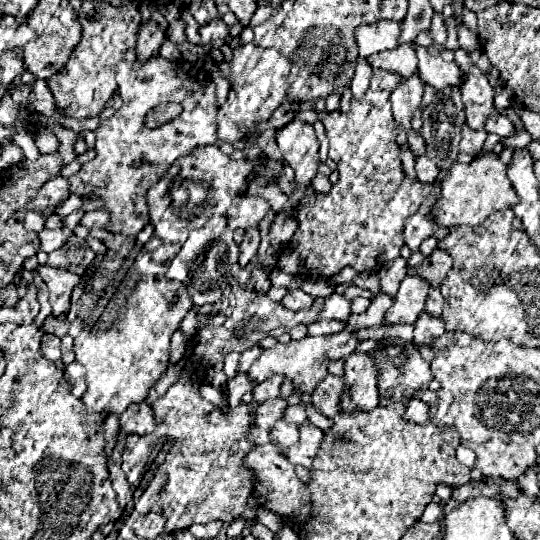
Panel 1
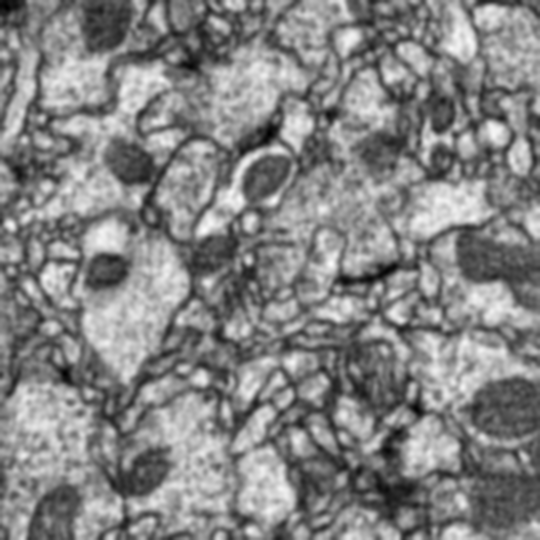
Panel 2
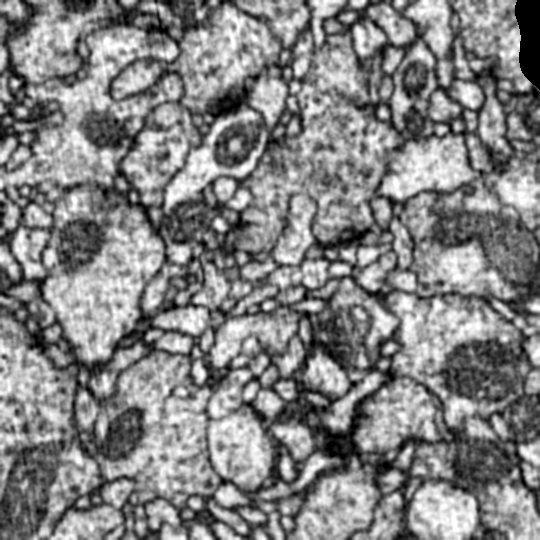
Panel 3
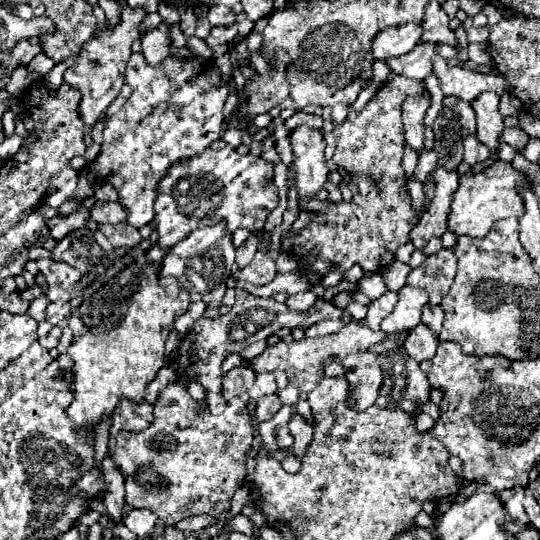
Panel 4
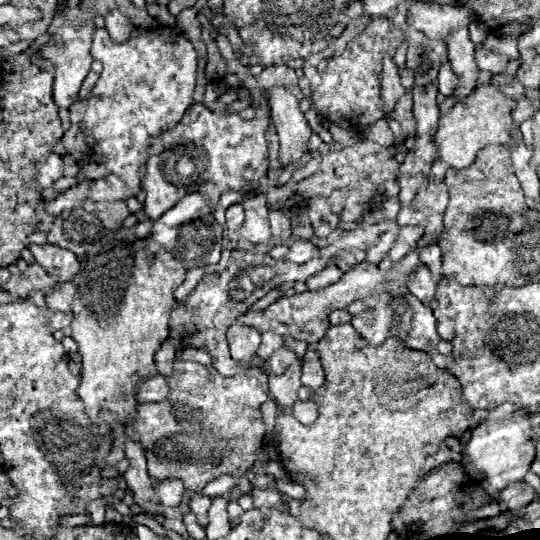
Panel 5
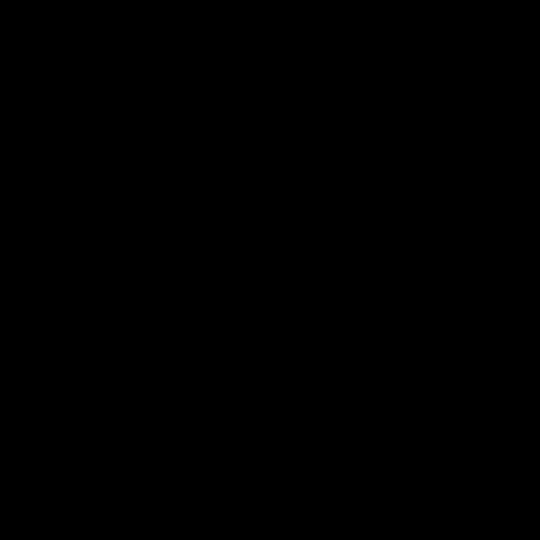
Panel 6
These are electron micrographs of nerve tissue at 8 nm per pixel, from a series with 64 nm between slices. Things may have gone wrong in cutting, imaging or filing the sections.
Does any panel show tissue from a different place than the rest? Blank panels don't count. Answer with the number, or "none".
none

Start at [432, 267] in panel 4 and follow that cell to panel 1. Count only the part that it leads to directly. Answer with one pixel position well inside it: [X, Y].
[435, 267]

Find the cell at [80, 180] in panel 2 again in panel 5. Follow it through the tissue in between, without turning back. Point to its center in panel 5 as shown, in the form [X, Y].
[147, 84]

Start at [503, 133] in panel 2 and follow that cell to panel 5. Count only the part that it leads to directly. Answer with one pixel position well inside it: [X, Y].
[495, 62]

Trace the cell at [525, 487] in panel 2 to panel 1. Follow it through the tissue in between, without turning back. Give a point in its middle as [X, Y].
[530, 523]

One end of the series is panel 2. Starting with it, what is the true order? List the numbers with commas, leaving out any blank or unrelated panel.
2, 3, 1, 4, 5

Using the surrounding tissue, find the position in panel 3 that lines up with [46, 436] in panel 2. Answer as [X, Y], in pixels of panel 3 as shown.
[19, 402]

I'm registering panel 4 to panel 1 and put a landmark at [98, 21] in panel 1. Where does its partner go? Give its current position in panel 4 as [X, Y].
[110, 14]

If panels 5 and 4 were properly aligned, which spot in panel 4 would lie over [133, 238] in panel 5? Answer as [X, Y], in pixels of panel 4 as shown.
[141, 264]

